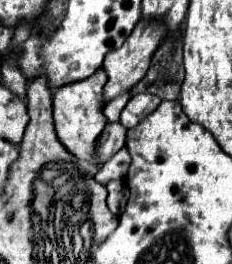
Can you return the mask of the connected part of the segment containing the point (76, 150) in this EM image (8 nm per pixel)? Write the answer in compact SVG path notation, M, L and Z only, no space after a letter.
M101 69L93 77L77 81L77 83L69 83L65 87L59 87L53 93L53 117L55 117L55 131L57 131L59 141L77 159L83 159L95 167L99 165L99 159L95 155L95 143L97 143L97 137L101 135L103 127L107 125L107 117L103 115L105 83L107 83L107 75Z

